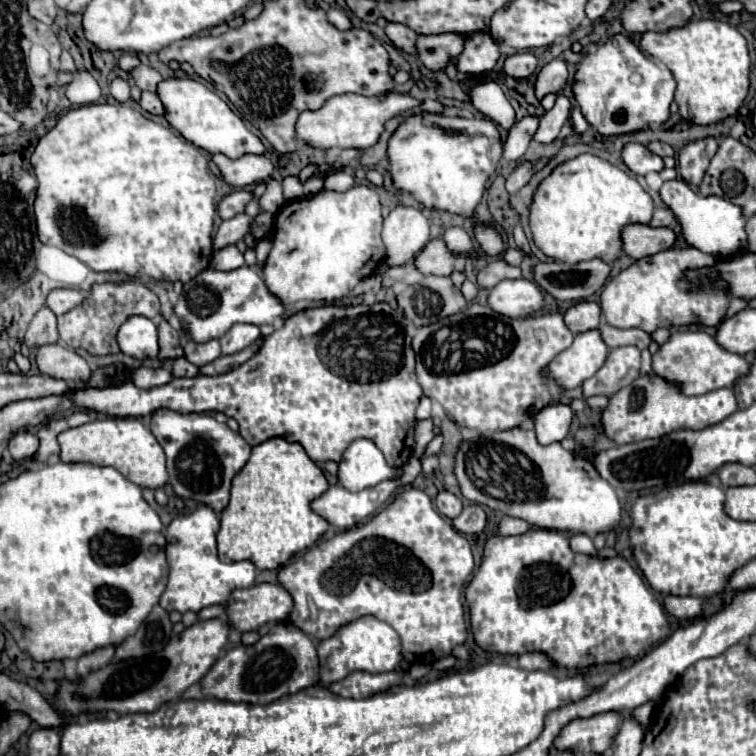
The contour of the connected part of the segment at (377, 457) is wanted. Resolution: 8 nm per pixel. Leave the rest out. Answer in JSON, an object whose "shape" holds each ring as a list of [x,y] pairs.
{"shape":[[[355,440],[339,462],[339,482],[351,492],[371,488],[391,476],[393,468],[385,462],[373,440]]]}

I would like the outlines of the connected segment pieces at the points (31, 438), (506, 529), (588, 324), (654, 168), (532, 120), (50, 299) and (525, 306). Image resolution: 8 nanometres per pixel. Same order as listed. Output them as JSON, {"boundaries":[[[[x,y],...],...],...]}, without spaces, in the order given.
{"boundaries":[[[[21,432],[21,434],[15,434],[9,442],[9,452],[11,452],[11,458],[13,460],[21,460],[21,458],[29,458],[37,452],[39,448],[39,438],[31,432]]],[[[503,516],[501,524],[499,524],[499,534],[503,534],[503,536],[517,536],[517,534],[525,534],[529,528],[531,526],[525,520]]],[[[577,302],[565,312],[565,324],[573,334],[599,328],[601,308],[597,302]]],[[[627,144],[623,148],[623,162],[633,174],[649,174],[649,172],[661,172],[663,170],[663,158],[653,154],[647,146],[643,144]]],[[[525,116],[511,126],[511,130],[507,132],[507,140],[503,142],[503,158],[507,162],[519,160],[525,154],[529,142],[533,140],[533,134],[537,132],[537,126],[539,126],[537,116]]],[[[63,288],[63,290],[53,290],[53,292],[49,292],[45,304],[47,304],[47,308],[51,308],[57,316],[61,316],[61,314],[69,312],[71,308],[79,306],[83,300],[85,300],[85,292],[83,292],[83,290],[67,290],[67,288]]],[[[503,280],[489,292],[489,306],[509,318],[525,318],[543,308],[545,292],[535,280]]]]}

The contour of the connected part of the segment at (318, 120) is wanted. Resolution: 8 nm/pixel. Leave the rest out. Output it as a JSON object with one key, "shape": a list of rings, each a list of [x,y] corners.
{"shape":[[[387,92],[379,96],[357,96],[357,94],[341,94],[329,98],[317,112],[303,112],[297,120],[297,136],[309,142],[315,148],[371,148],[379,136],[385,132],[385,122],[405,114],[411,108],[421,106],[421,100],[399,94]]]}

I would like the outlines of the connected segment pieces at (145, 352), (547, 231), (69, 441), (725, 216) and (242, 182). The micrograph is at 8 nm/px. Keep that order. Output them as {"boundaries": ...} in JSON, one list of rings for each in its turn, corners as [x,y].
{"boundaries":[[[[145,316],[127,318],[117,332],[117,342],[121,352],[135,360],[153,360],[159,354],[157,326]]],[[[579,154],[555,166],[553,172],[539,182],[529,206],[529,228],[535,246],[553,260],[577,264],[601,256],[613,262],[621,250],[621,228],[627,224],[649,224],[653,216],[653,200],[641,184],[593,154]]],[[[103,418],[59,434],[61,460],[65,462],[91,462],[117,468],[127,480],[149,490],[163,488],[169,480],[165,470],[165,452],[155,436],[137,418]]],[[[669,180],[661,188],[663,202],[673,210],[675,218],[681,224],[681,236],[691,246],[701,250],[703,254],[717,256],[721,260],[737,260],[751,252],[749,238],[745,232],[747,218],[743,216],[743,208],[721,198],[721,196],[703,196],[685,180]]],[[[211,154],[211,160],[217,164],[217,168],[223,174],[223,180],[235,188],[253,186],[257,182],[265,182],[273,176],[275,168],[271,160],[261,154],[245,154],[237,160],[227,158],[225,154]]]]}

